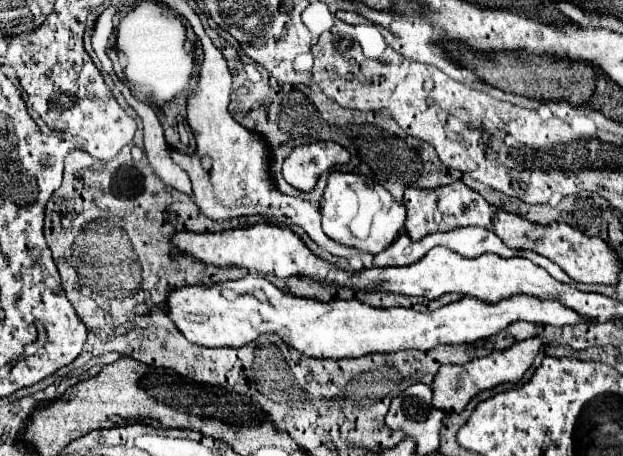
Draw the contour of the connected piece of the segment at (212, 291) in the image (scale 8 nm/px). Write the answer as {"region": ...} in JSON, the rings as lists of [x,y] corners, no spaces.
{"region":[[[246,275],[238,281],[214,285],[184,285],[172,289],[166,297],[166,311],[176,329],[192,343],[204,347],[242,347],[264,333],[278,333],[288,345],[308,357],[344,359],[368,353],[390,353],[400,349],[434,349],[440,343],[460,345],[498,335],[516,321],[574,325],[590,323],[576,311],[558,301],[542,301],[530,295],[512,295],[498,303],[486,303],[474,297],[462,297],[436,311],[414,311],[404,307],[376,309],[358,299],[336,299],[330,303],[318,299],[294,297],[280,291],[262,275]]]}

